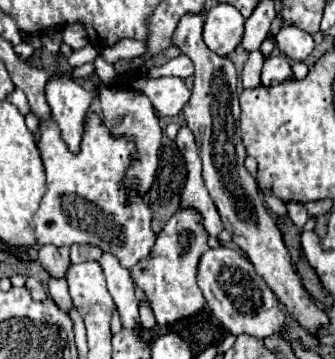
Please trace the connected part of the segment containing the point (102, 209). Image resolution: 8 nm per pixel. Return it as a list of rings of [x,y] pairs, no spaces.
[[[88,115],[84,121],[84,143],[80,149],[80,155],[72,155],[68,147],[64,147],[64,141],[60,139],[60,131],[54,123],[54,119],[40,123],[40,151],[46,167],[46,193],[40,201],[40,209],[34,215],[34,227],[36,227],[36,241],[38,245],[52,243],[56,247],[60,245],[72,245],[72,243],[92,243],[98,245],[104,253],[114,253],[124,267],[134,267],[138,261],[152,257],[152,247],[156,243],[156,235],[152,233],[152,211],[144,199],[132,199],[126,201],[126,195],[130,191],[122,191],[118,185],[124,177],[124,171],[132,159],[132,143],[126,139],[116,139],[108,133],[108,129],[102,125],[98,115]]]

